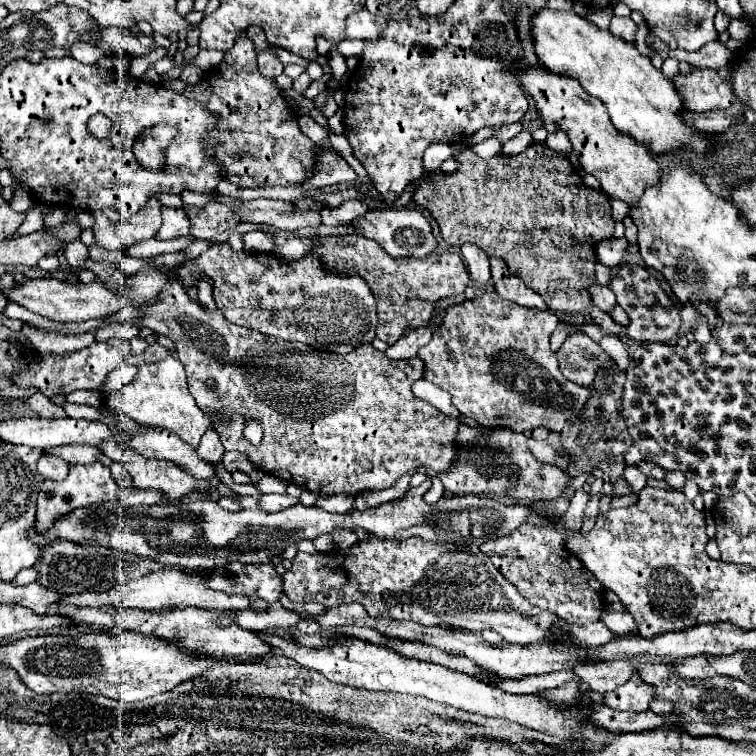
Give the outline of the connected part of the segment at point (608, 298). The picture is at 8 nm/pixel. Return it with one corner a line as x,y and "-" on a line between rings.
594,284
590,288
590,294
594,298
594,306
598,306
604,312
610,312
616,306
616,296
614,296
614,292
610,288
604,288
600,284

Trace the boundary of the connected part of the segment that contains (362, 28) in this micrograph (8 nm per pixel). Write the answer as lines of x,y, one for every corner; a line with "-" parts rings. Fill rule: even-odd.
366,8
360,12
354,12
346,22
346,36
348,38
360,38
360,40
378,40
380,32
388,18
384,16
372,16

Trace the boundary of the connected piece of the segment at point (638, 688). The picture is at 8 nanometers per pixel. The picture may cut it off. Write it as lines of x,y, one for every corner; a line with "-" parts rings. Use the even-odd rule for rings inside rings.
636,674
626,684
604,694
606,704
612,710
632,710
632,712
648,710
652,696
654,696
654,688
644,680
640,680
640,676

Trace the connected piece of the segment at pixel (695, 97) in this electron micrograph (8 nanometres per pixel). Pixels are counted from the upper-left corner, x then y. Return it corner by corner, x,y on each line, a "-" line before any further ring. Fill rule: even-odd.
694,68
686,74
676,74
674,84
680,88
680,96
692,112
708,112
712,106
730,106
736,102
730,80
716,70

